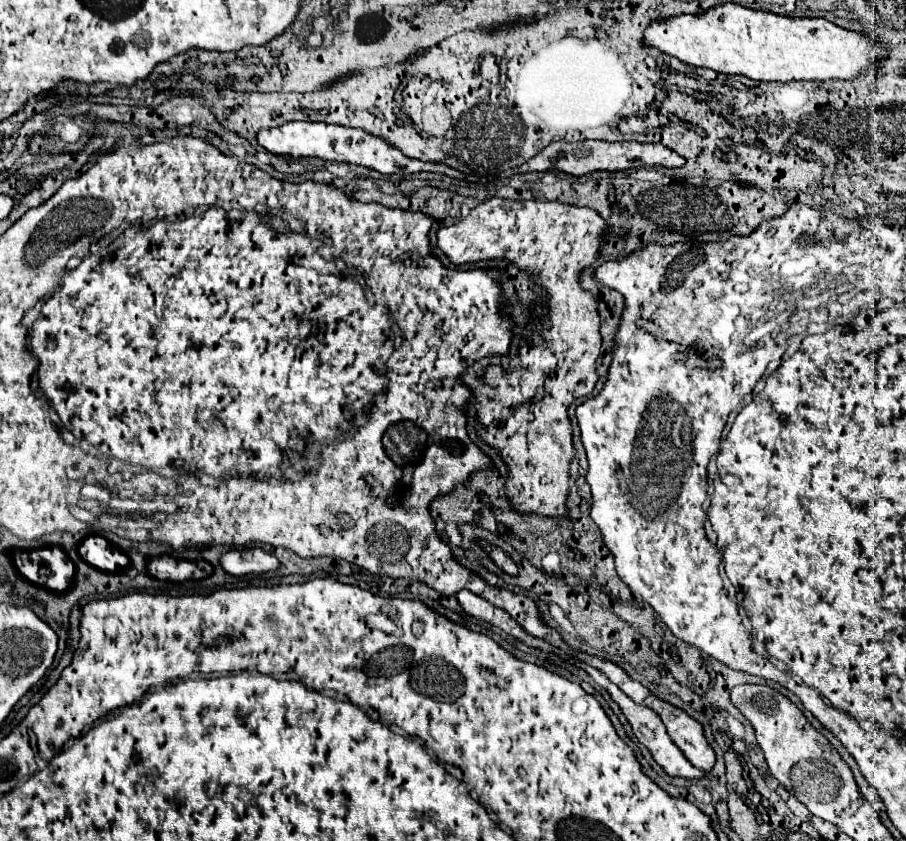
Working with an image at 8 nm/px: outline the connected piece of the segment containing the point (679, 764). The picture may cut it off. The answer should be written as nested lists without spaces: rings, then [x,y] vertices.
[[[576,659],[576,663],[574,663],[576,667],[580,667],[580,669],[584,669],[598,685],[602,685],[608,693],[610,693],[610,697],[612,697],[612,701],[622,709],[622,713],[624,713],[624,717],[628,719],[628,723],[632,725],[632,731],[634,731],[634,735],[636,735],[636,739],[652,753],[652,757],[654,757],[654,761],[670,775],[670,777],[684,777],[684,779],[702,779],[704,777],[704,773],[698,769],[698,767],[694,767],[694,765],[690,765],[690,761],[686,761],[686,757],[684,757],[684,753],[670,741],[670,737],[668,737],[668,733],[666,733],[666,727],[664,727],[664,723],[660,721],[660,717],[658,717],[658,713],[654,713],[652,709],[648,709],[648,707],[644,707],[644,705],[640,705],[640,703],[634,703],[624,691],[620,691],[612,681],[608,681],[598,669],[594,669],[594,667],[590,667],[590,665],[584,665],[584,663],[580,663],[578,659]]]

